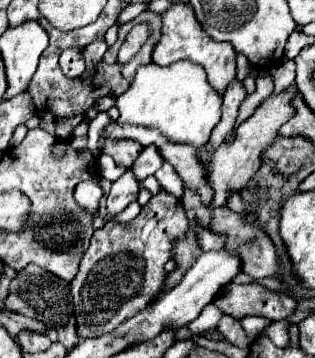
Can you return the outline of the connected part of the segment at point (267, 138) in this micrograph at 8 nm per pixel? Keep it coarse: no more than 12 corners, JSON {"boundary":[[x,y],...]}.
{"boundary":[[296,87],[270,95],[230,145],[206,155],[216,203],[240,191],[276,129],[292,117]]}

